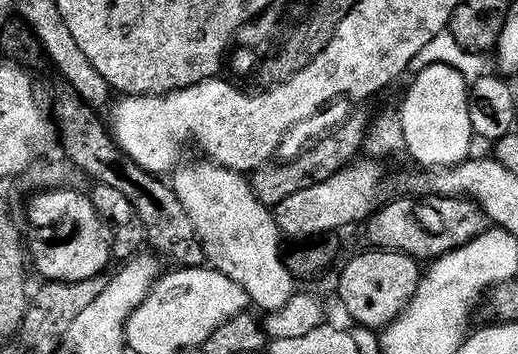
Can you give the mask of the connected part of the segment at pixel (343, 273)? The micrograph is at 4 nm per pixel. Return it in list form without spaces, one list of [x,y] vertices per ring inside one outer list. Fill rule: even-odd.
[[[364,249],[340,271],[340,303],[348,310],[348,315],[361,328],[385,329],[411,303],[418,291],[422,278],[422,267],[417,260],[397,251],[377,251]]]

